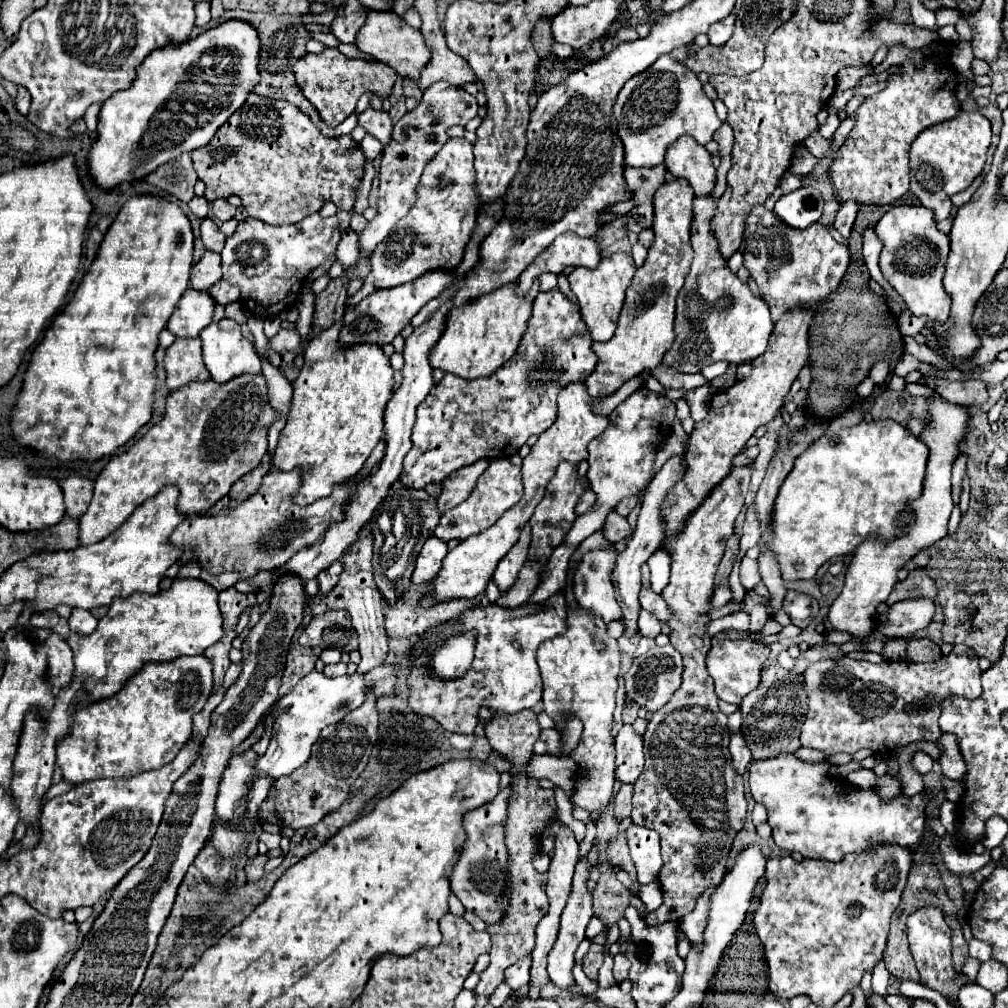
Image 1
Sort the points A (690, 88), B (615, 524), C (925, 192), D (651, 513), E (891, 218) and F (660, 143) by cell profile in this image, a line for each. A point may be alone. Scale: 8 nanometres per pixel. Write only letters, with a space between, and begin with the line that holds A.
A F
B
C
D
E

